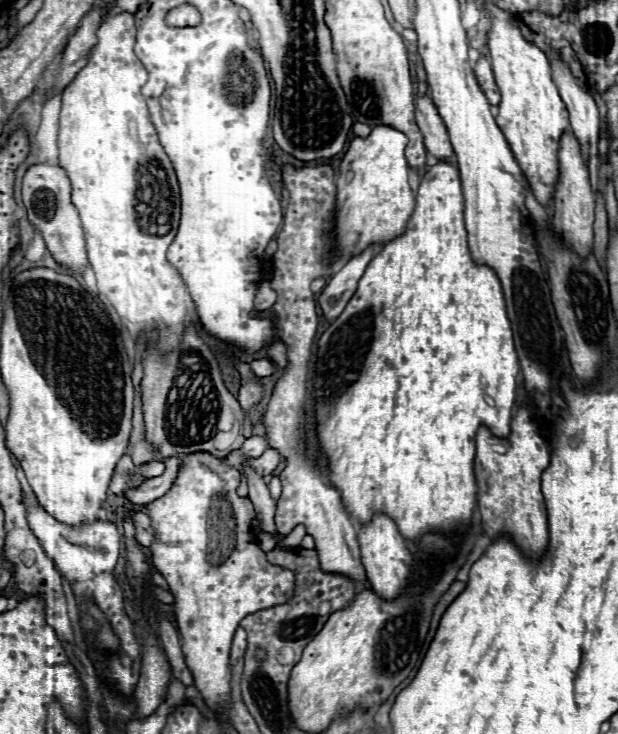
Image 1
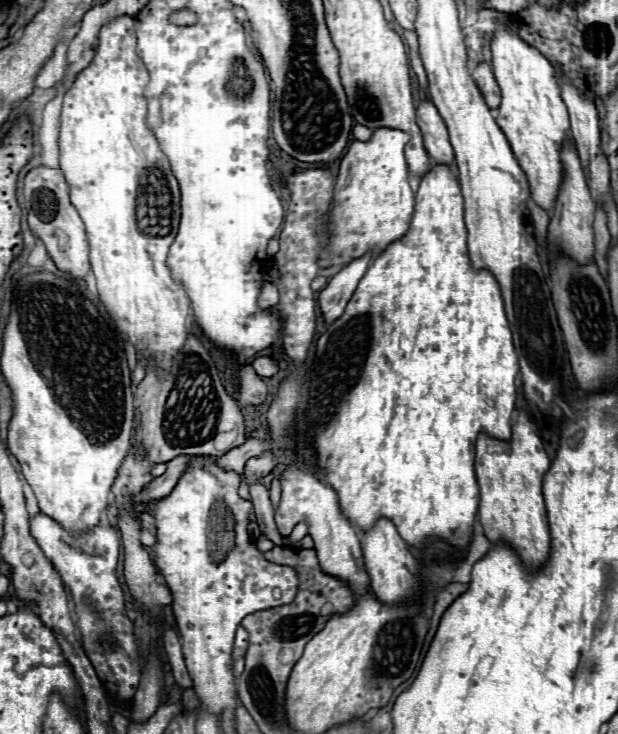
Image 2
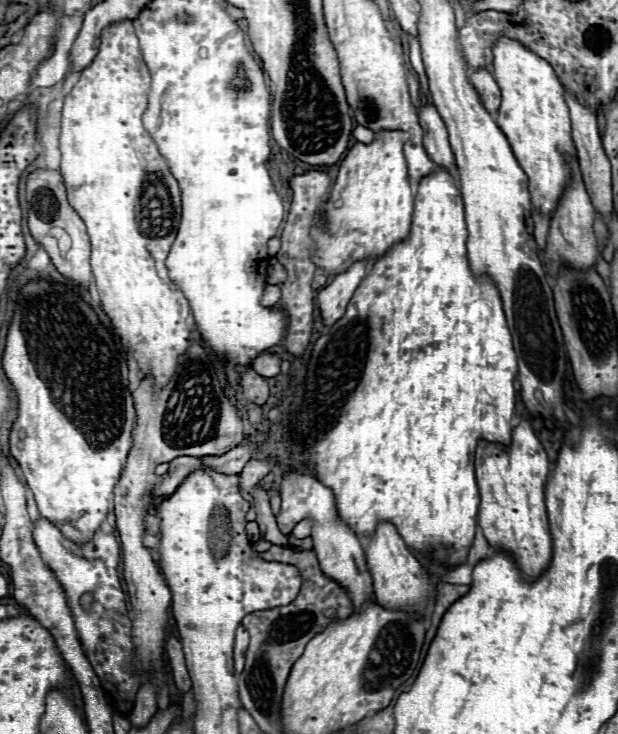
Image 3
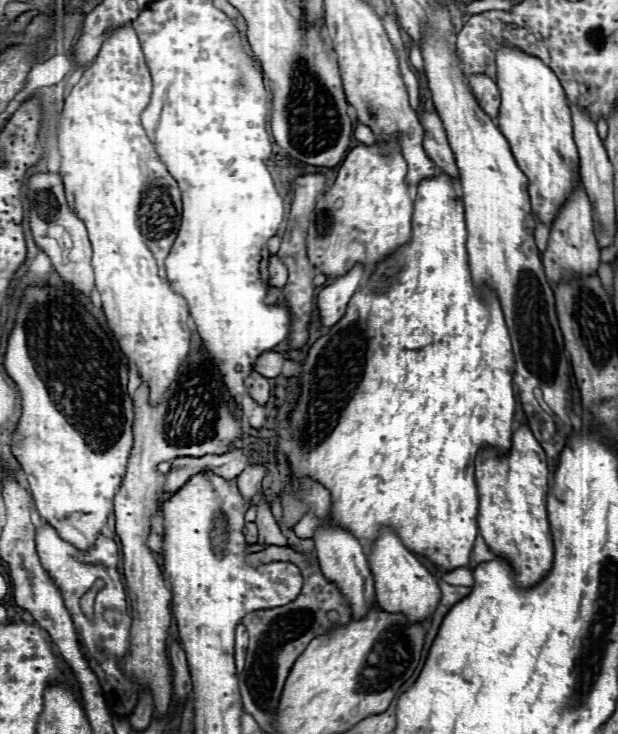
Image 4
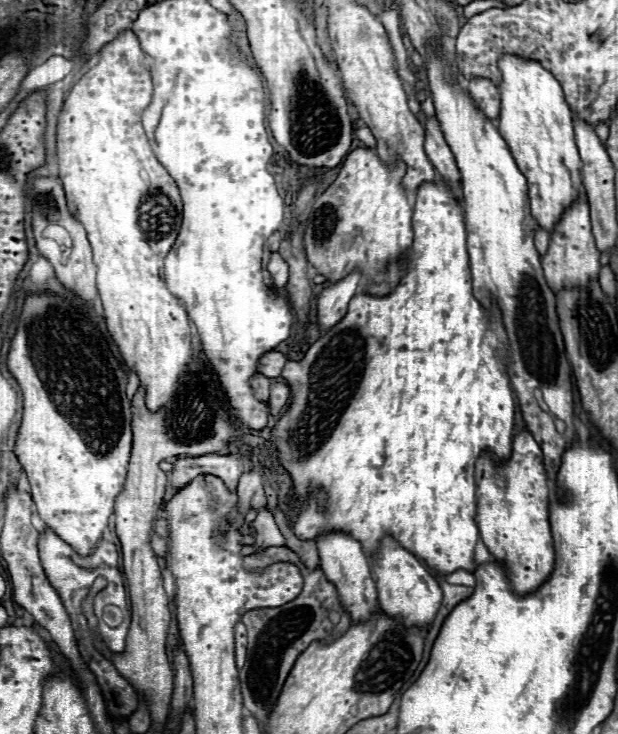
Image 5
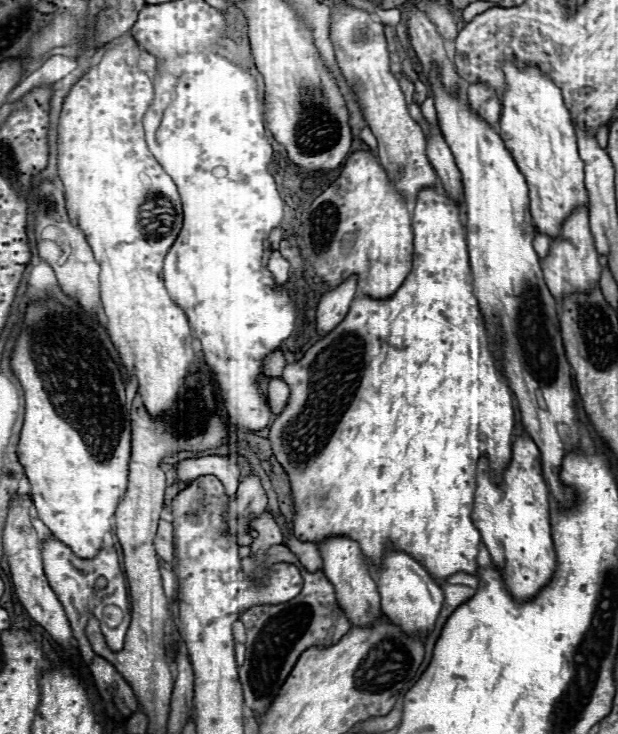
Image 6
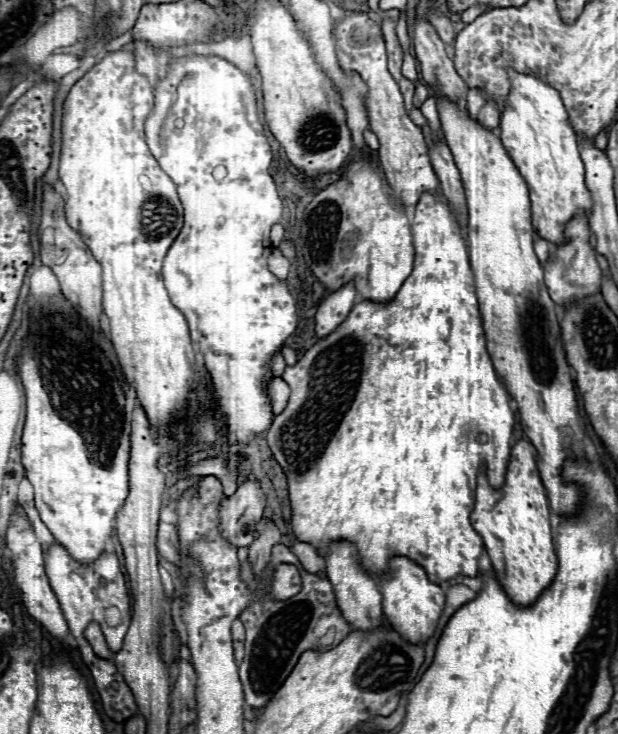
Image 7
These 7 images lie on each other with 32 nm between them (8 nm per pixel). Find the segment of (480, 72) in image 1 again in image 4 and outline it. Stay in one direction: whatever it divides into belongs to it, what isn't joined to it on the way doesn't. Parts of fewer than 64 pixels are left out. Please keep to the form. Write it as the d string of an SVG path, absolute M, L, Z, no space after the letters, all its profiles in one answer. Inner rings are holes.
M472 74L468 78L468 82L470 82L470 88L474 90L480 106L494 118L500 108L500 90L498 90L496 82L486 74Z

